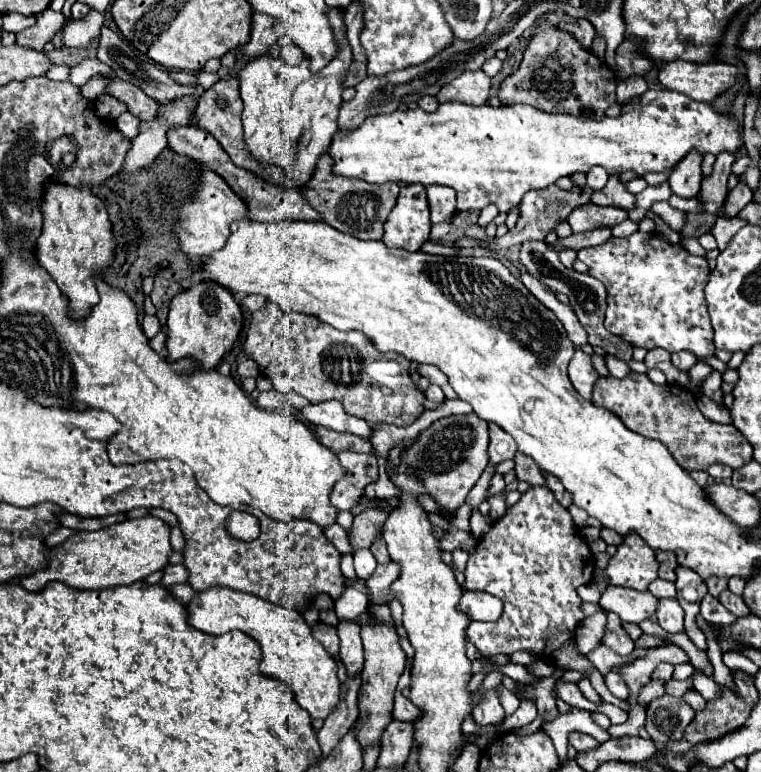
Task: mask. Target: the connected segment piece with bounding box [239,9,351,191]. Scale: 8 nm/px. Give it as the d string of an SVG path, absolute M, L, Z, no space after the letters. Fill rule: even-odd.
M339 9L329 11L329 21L331 27L337 35L339 43L339 55L323 67L319 73L311 75L309 71L309 59L303 59L299 67L289 67L285 65L279 57L257 57L249 61L241 71L239 71L239 85L241 85L241 99L243 99L243 135L245 135L245 147L249 149L249 155L259 163L259 165L279 165L285 169L285 181L279 183L287 191L299 191L305 187L305 183L311 179L315 171L315 163L321 157L321 153L327 151L333 135L337 133L337 115L341 107L341 91L343 91L343 79L347 69L351 67L351 47L345 35L345 23L341 19Z

